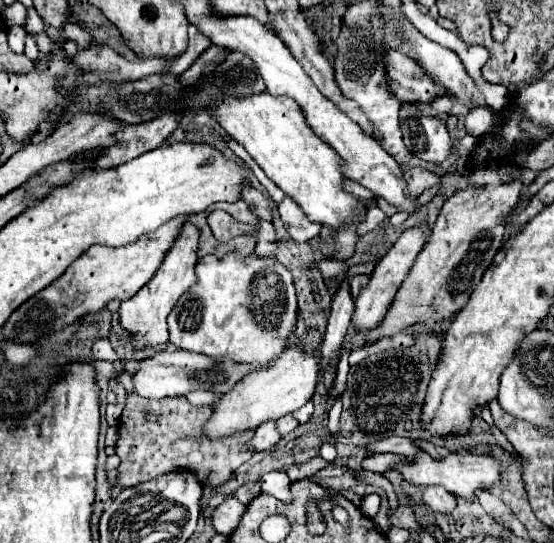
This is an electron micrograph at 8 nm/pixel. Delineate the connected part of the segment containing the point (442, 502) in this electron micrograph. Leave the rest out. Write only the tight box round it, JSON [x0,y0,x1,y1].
[423,487,457,515]

